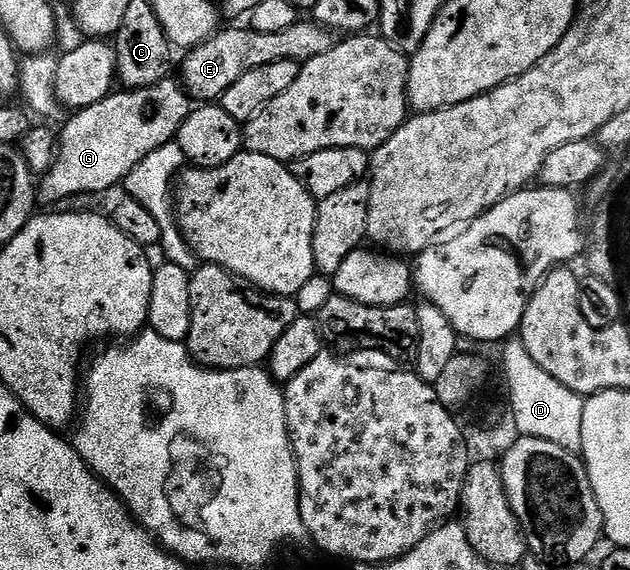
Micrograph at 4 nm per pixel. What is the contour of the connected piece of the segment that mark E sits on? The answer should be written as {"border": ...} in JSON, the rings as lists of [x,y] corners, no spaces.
{"border":[[[309,18],[298,19],[296,24],[287,26],[287,30],[279,30],[275,34],[263,34],[248,26],[225,26],[207,42],[184,53],[185,61],[181,64],[179,79],[194,101],[217,102],[227,86],[232,86],[238,78],[243,78],[247,70],[255,70],[255,66],[267,66],[267,62],[284,60],[302,65],[311,58],[319,58],[319,54],[327,54],[327,50],[331,50],[334,43],[334,33]]]}

